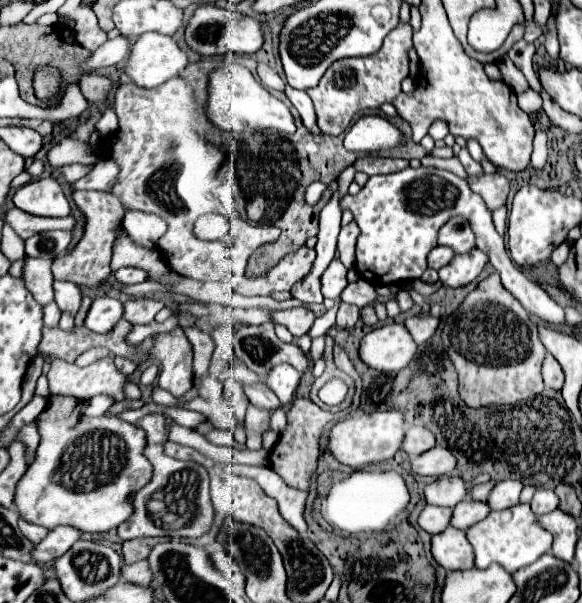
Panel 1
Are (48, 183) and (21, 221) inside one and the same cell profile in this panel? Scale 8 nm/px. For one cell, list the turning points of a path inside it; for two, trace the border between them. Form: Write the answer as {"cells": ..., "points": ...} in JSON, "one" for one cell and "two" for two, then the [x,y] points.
{"cells":"two","points":[[13,206],[15,208],[19,208],[19,210],[22,210],[23,212],[27,212],[27,214],[32,214],[33,216],[62,218],[70,215]]}

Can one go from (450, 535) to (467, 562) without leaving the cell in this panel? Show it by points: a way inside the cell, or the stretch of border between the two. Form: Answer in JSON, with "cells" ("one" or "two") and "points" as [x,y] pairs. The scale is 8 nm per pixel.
{"cells":"one","points":[[459,549]]}

